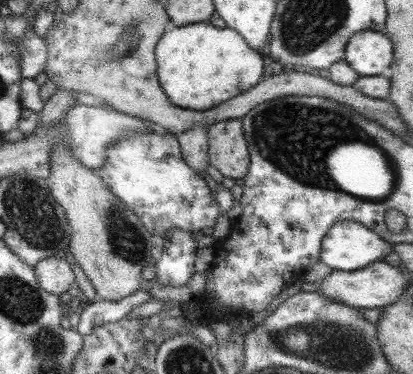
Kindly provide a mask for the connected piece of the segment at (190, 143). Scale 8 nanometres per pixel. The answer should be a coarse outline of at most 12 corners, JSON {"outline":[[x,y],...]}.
{"outline":[[207,127],[176,136],[183,160],[201,173],[208,165]]}

